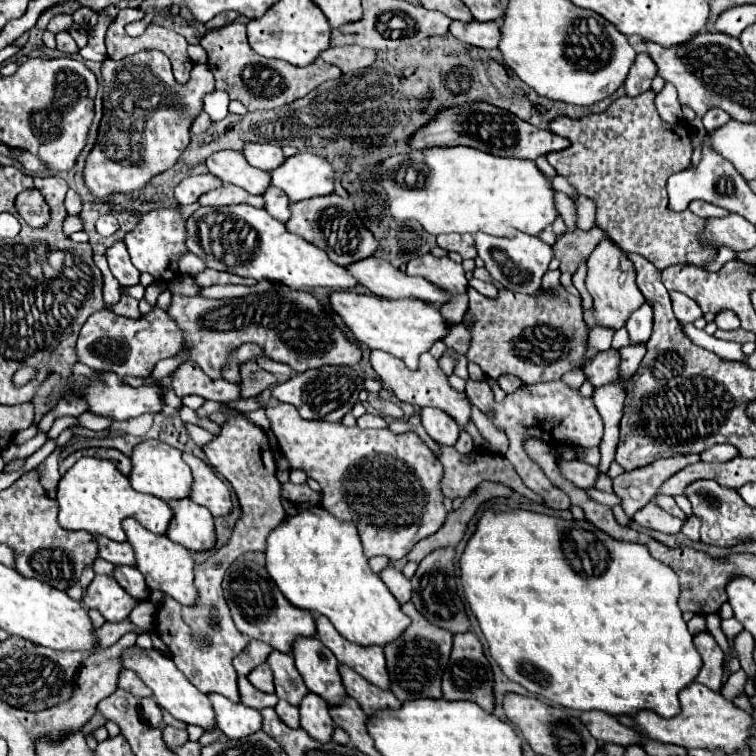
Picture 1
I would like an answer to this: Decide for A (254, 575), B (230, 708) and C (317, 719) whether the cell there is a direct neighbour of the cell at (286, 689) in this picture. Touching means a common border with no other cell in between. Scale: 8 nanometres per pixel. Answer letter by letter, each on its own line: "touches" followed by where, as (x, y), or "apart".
A: touches (282, 652)
B: apart
C: touches (302, 699)

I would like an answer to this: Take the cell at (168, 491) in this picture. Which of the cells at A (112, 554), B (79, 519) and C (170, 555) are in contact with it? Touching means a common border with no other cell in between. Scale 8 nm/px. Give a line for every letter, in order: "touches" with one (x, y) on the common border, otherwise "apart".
A: apart
B: touches (145, 492)
C: apart

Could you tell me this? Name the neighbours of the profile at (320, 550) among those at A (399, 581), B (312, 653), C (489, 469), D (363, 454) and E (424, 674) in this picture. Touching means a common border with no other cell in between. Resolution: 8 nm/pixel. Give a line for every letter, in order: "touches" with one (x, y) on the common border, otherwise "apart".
A: touches (389, 590)
B: apart
C: apart
D: touches (354, 526)
E: touches (405, 630)

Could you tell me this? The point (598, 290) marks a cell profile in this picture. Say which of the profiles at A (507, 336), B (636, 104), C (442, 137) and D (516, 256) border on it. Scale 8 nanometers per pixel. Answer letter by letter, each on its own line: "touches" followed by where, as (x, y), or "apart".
A: touches (584, 320)
B: touches (616, 244)
C: apart
D: apart

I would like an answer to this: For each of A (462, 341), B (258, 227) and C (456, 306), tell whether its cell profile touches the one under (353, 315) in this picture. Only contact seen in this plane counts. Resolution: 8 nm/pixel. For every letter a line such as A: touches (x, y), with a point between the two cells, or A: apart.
A: touches (447, 334)
B: touches (342, 290)
C: touches (443, 317)

